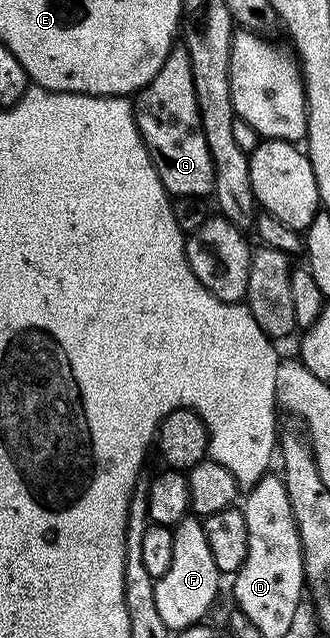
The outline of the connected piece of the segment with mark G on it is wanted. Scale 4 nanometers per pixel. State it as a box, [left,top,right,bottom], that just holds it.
[133,48,215,198]

